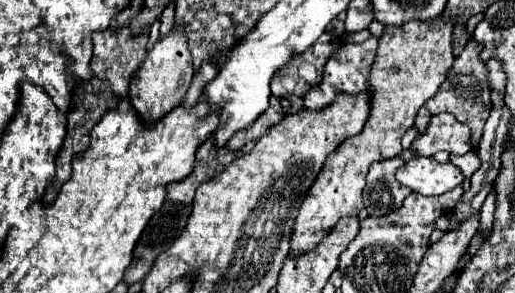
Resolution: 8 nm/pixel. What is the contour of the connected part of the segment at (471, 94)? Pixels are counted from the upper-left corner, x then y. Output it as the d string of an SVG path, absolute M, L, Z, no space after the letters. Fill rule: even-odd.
M469 40L467 46L463 48L463 52L455 58L451 70L447 72L445 82L441 84L439 92L427 102L427 108L431 114L439 114L439 112L449 112L453 114L459 122L467 124L471 128L471 138L473 138L473 146L479 144L481 134L483 134L483 124L489 116L491 110L491 98L489 98L489 82L487 82L487 70L485 70L485 62L479 58L483 46L479 46L477 42Z

